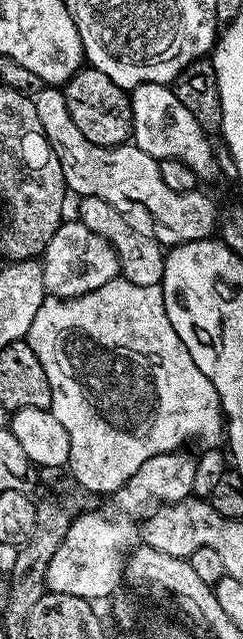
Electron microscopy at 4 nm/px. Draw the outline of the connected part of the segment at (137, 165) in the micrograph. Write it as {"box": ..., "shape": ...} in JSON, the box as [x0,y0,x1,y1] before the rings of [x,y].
{"box":[35,87,219,247],"shape":[[[42,87],[36,93],[35,100],[39,111],[39,123],[43,123],[47,139],[53,145],[53,154],[57,156],[63,167],[65,188],[70,194],[77,193],[78,198],[99,195],[99,199],[107,199],[107,203],[111,203],[111,207],[118,209],[131,223],[131,227],[135,227],[137,231],[149,232],[165,247],[191,243],[214,236],[215,226],[219,221],[219,209],[218,206],[213,206],[213,201],[207,194],[201,193],[202,191],[192,193],[171,191],[171,187],[167,187],[167,183],[163,183],[159,161],[147,152],[137,149],[133,143],[112,147],[91,143],[91,139],[87,139],[87,135],[83,135],[83,131],[79,131],[79,127],[75,127],[65,106],[65,94],[60,88]]]}

